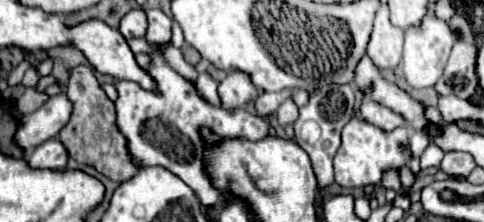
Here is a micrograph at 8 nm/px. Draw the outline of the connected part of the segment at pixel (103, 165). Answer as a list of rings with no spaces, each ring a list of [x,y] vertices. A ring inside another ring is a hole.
[[[89,66],[69,68],[69,82],[65,94],[73,102],[73,114],[69,116],[69,122],[61,128],[59,140],[69,150],[71,158],[75,158],[79,164],[93,166],[97,172],[111,178],[113,182],[125,182],[135,176],[137,166],[131,164],[125,148],[125,138],[115,126],[113,102],[101,90],[97,78],[93,76],[93,70]]]

